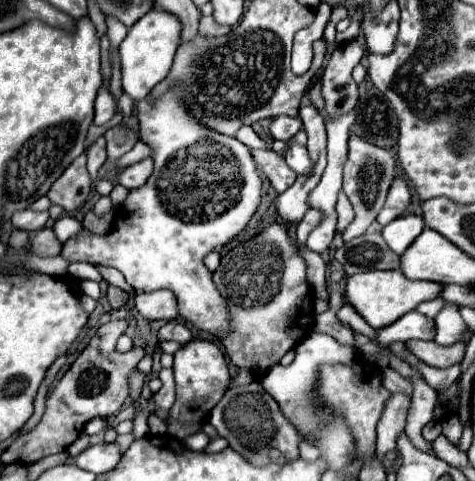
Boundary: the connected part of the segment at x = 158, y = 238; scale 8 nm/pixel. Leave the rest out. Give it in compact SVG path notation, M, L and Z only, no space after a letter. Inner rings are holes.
M174 84L168 92L156 100L144 98L136 104L140 140L150 146L154 170L148 176L146 184L130 190L128 198L114 212L114 224L108 234L94 234L88 228L82 228L76 236L68 238L62 244L62 256L68 262L90 262L104 264L120 270L126 282L140 292L152 290L172 290L178 302L178 312L198 330L210 334L216 342L222 340L222 334L230 330L228 304L212 282L212 272L204 266L204 256L222 244L234 240L254 216L260 204L262 180L256 172L254 158L250 150L236 138L224 136L216 130L206 128L184 102L182 84Z

